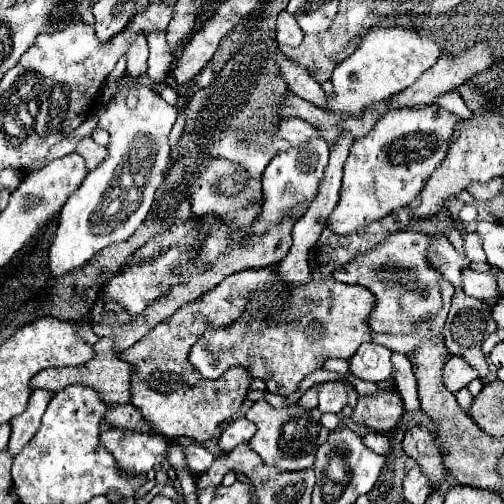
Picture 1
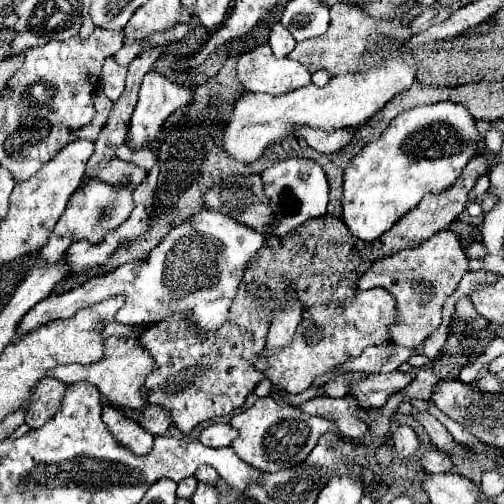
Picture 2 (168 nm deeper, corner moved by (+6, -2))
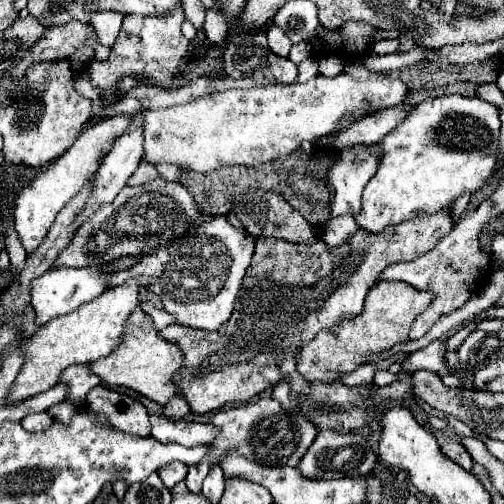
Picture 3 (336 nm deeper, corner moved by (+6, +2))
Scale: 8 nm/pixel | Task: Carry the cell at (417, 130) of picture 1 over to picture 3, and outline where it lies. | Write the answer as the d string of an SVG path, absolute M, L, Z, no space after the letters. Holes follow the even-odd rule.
M448 95L422 101L410 115L390 131L380 143L384 157L376 175L368 181L362 197L362 213L356 215L356 223L372 233L380 233L388 225L396 225L416 217L418 213L434 215L442 207L452 205L464 193L476 193L496 171L496 155L500 141L498 107L476 97Z

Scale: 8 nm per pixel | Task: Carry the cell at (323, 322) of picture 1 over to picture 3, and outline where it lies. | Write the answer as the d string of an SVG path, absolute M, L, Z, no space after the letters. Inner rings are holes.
M378 281L370 289L364 311L360 315L344 319L332 329L320 331L300 349L300 357L296 363L298 373L306 381L338 381L342 375L352 373L356 367L368 363L374 355L392 349L396 343L406 343L410 339L408 333L414 319L432 303L432 299L434 295L430 291L418 291L412 285L400 281Z

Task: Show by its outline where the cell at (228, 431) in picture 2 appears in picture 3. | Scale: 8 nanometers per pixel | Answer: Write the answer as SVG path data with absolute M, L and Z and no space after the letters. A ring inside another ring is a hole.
M150 415L152 437L162 443L180 443L186 447L192 445L210 445L218 435L218 429L210 423L194 423L184 419L168 419L164 415Z

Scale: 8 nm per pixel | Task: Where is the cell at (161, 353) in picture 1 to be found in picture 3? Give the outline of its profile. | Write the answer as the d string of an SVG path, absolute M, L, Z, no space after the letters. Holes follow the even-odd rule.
M442 209L436 215L418 215L410 221L404 221L400 225L390 225L390 229L384 229L382 233L370 233L360 229L352 239L350 245L342 245L338 249L328 247L322 239L318 239L312 245L306 243L286 243L284 239L274 237L258 237L256 249L252 255L252 263L248 267L248 273L244 277L242 289L236 299L234 313L222 329L214 333L206 333L202 329L190 329L184 325L168 325L160 331L160 337L176 343L184 353L184 363L178 371L178 377L174 377L180 393L190 403L190 409L194 413L208 413L214 409L224 407L226 403L242 403L252 399L254 395L272 389L282 377L278 369L278 353L282 357L298 357L300 347L314 339L318 331L334 327L338 321L346 317L354 317L356 313L362 313L364 299L370 291L370 287L378 281L380 273L400 261L412 261L430 249L446 237L452 229L450 209Z

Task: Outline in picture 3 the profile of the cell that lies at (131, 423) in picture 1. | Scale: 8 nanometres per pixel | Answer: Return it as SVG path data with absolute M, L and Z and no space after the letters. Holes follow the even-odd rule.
M176 395L170 399L170 403L164 407L164 415L170 419L182 419L190 411L188 401L182 395Z

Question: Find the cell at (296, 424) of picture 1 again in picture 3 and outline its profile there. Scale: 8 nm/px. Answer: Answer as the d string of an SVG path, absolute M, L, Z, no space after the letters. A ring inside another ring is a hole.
M262 397L258 401L240 405L240 407L222 409L212 417L210 423L216 425L220 429L220 433L210 443L210 457L206 457L206 461L200 461L198 465L188 467L188 475L186 475L184 483L192 493L200 493L204 477L208 475L212 465L216 465L220 461L222 455L238 453L238 455L246 457L248 461L258 461L260 465L266 465L266 467L284 467L284 465L296 467L318 433L310 421L306 421L304 417L300 417L296 413L282 409L282 405L278 401L274 401L272 397Z

